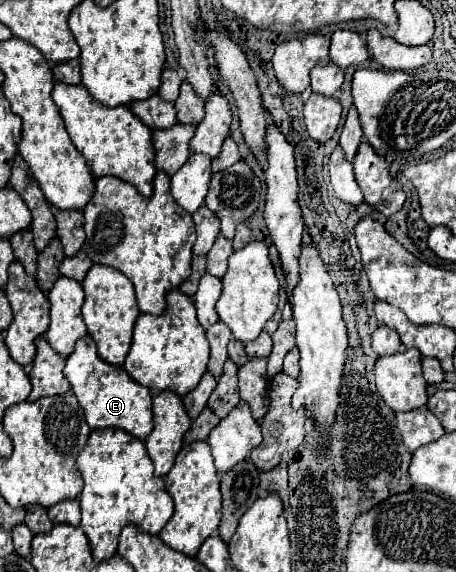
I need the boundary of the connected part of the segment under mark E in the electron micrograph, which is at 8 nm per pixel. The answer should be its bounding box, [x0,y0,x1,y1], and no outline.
[65,334,153,440]

